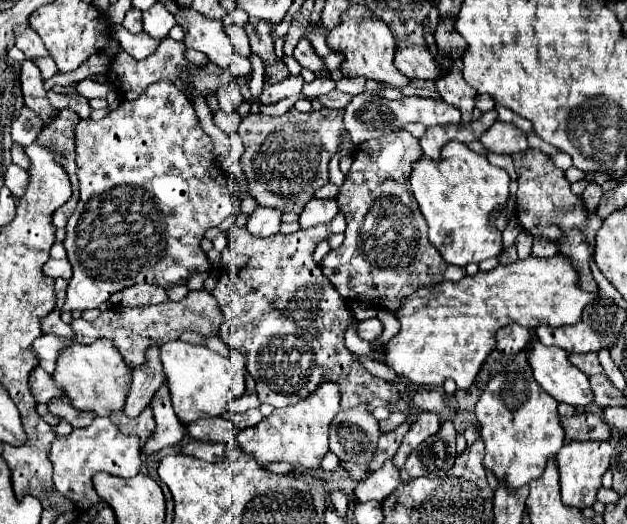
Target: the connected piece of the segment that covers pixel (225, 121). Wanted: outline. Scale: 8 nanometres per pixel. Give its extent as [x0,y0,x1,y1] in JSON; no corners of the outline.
[213,113,237,135]

